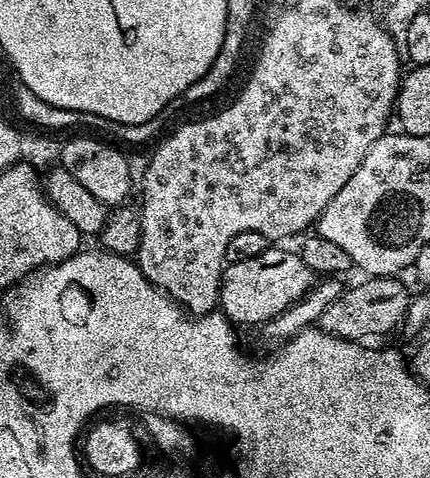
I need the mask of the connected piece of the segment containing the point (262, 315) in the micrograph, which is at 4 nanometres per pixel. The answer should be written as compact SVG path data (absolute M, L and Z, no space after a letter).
M267 248L260 256L252 256L252 260L240 260L229 263L222 271L222 283L218 285L218 306L221 313L230 319L235 327L254 326L271 322L280 312L287 310L293 302L299 302L314 287L316 276L302 257L291 250L274 250Z

